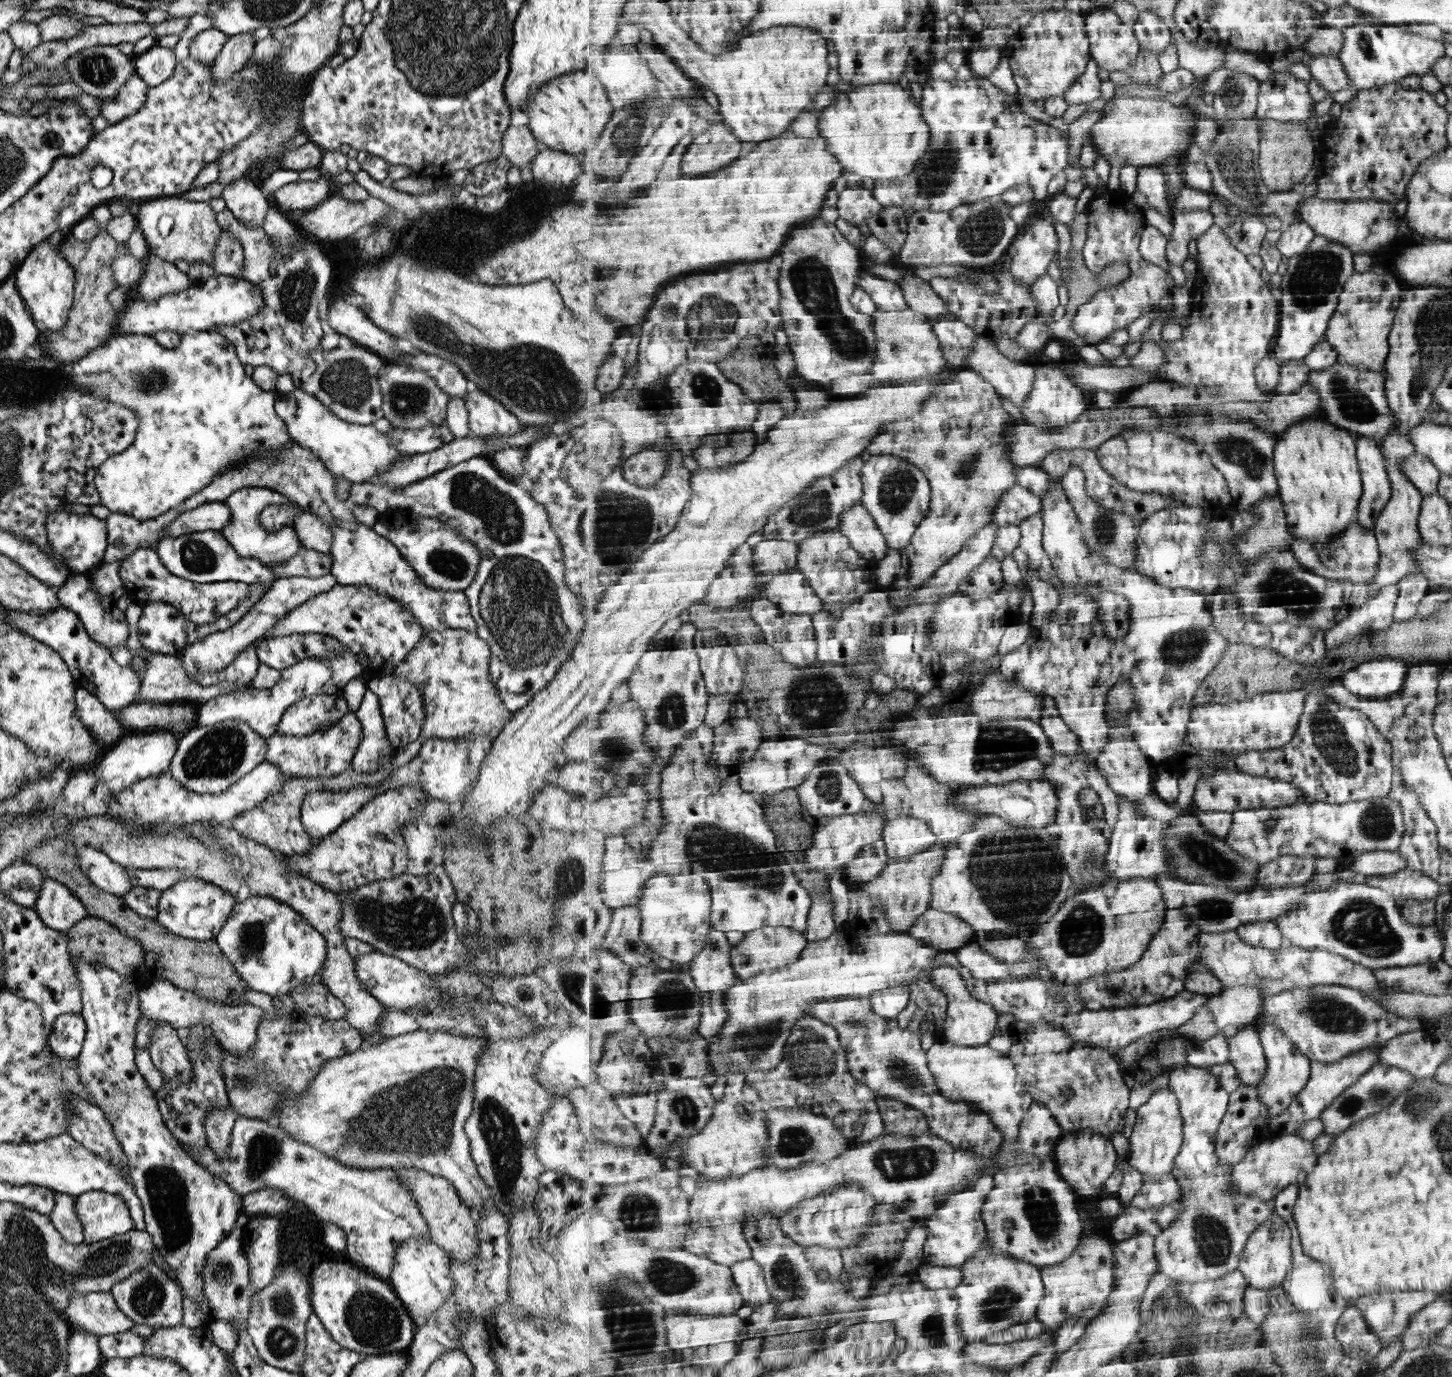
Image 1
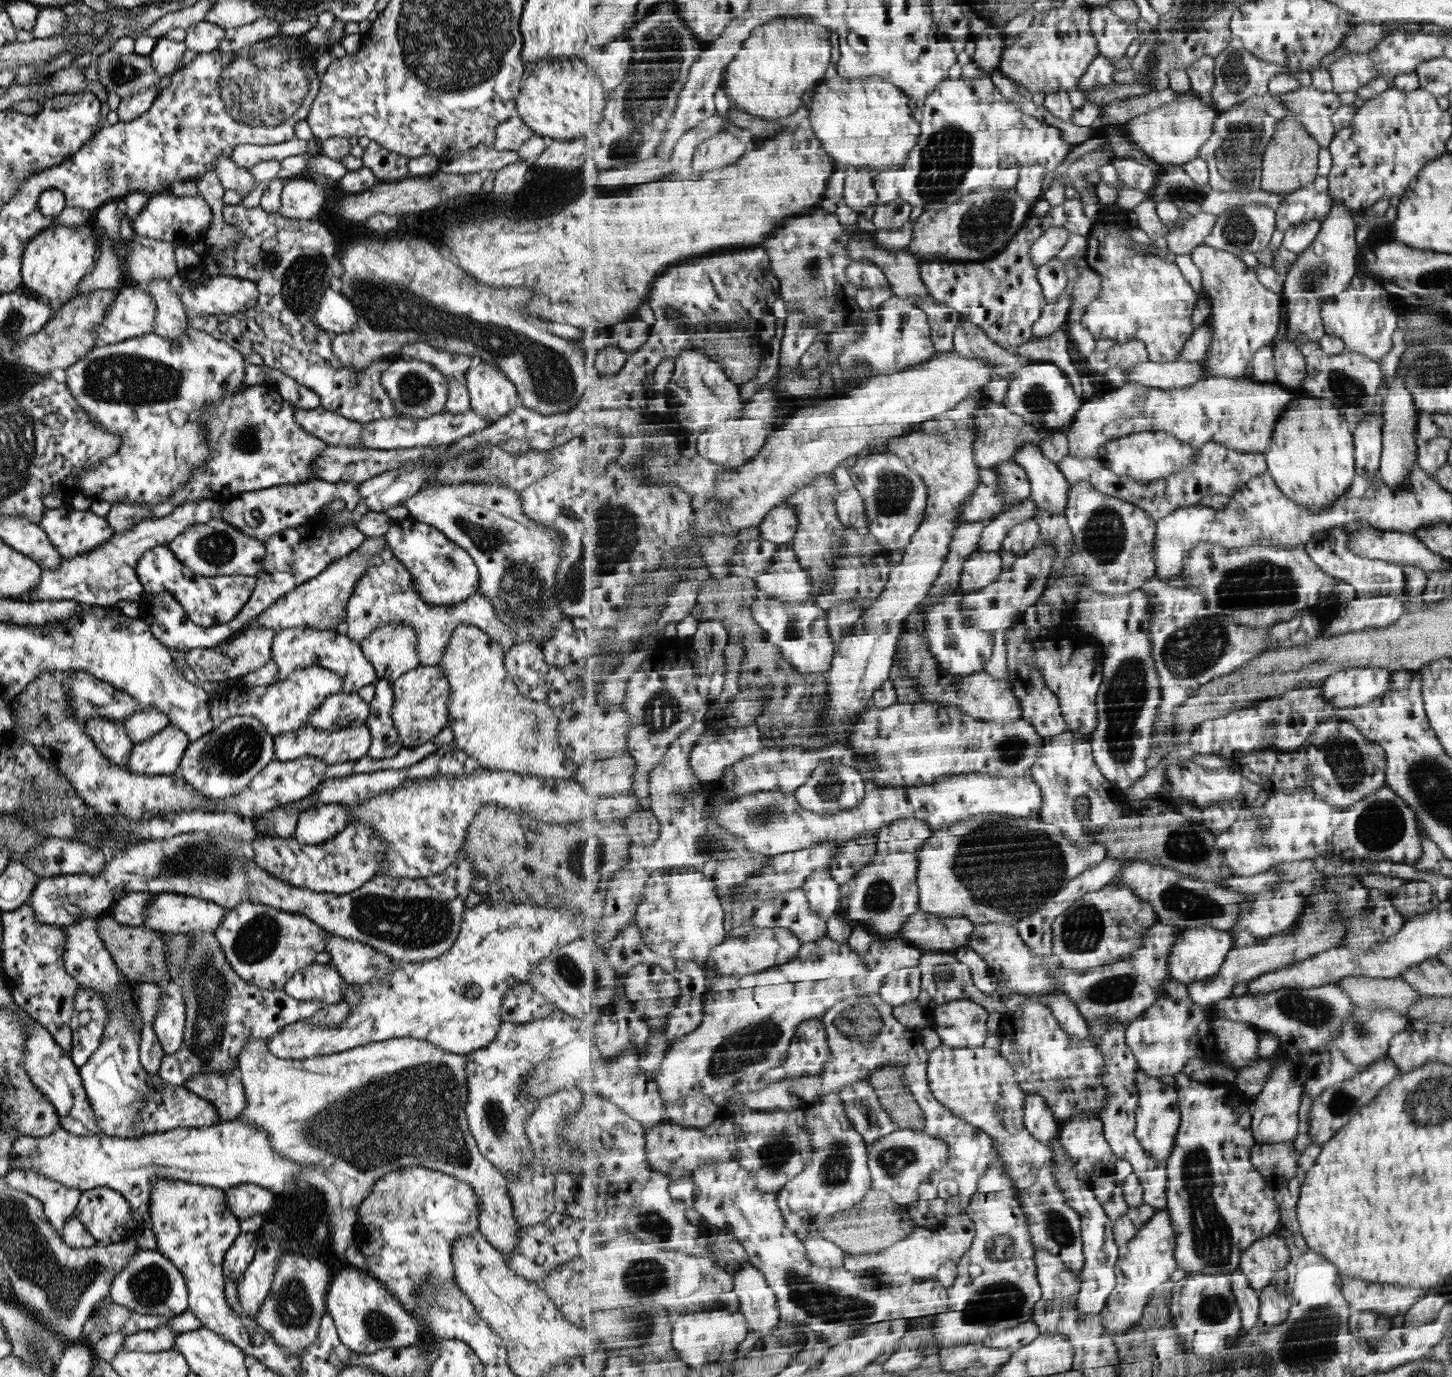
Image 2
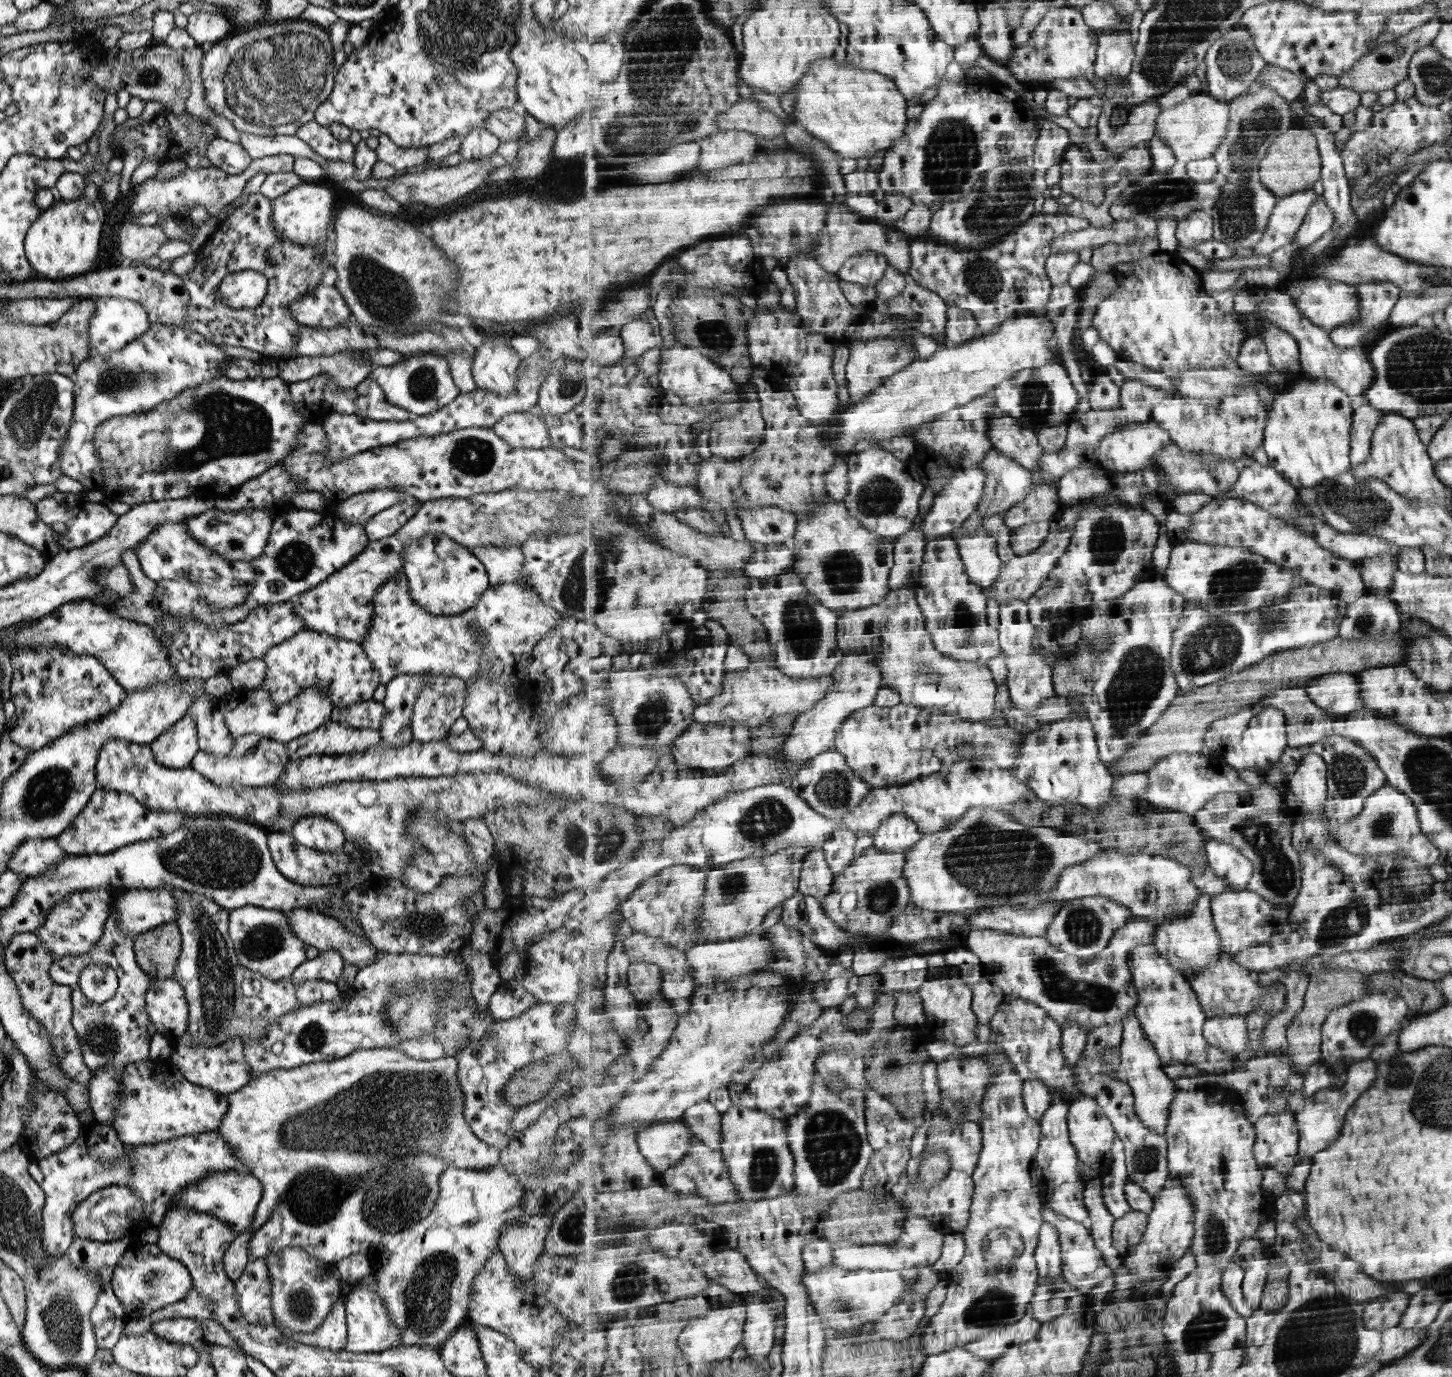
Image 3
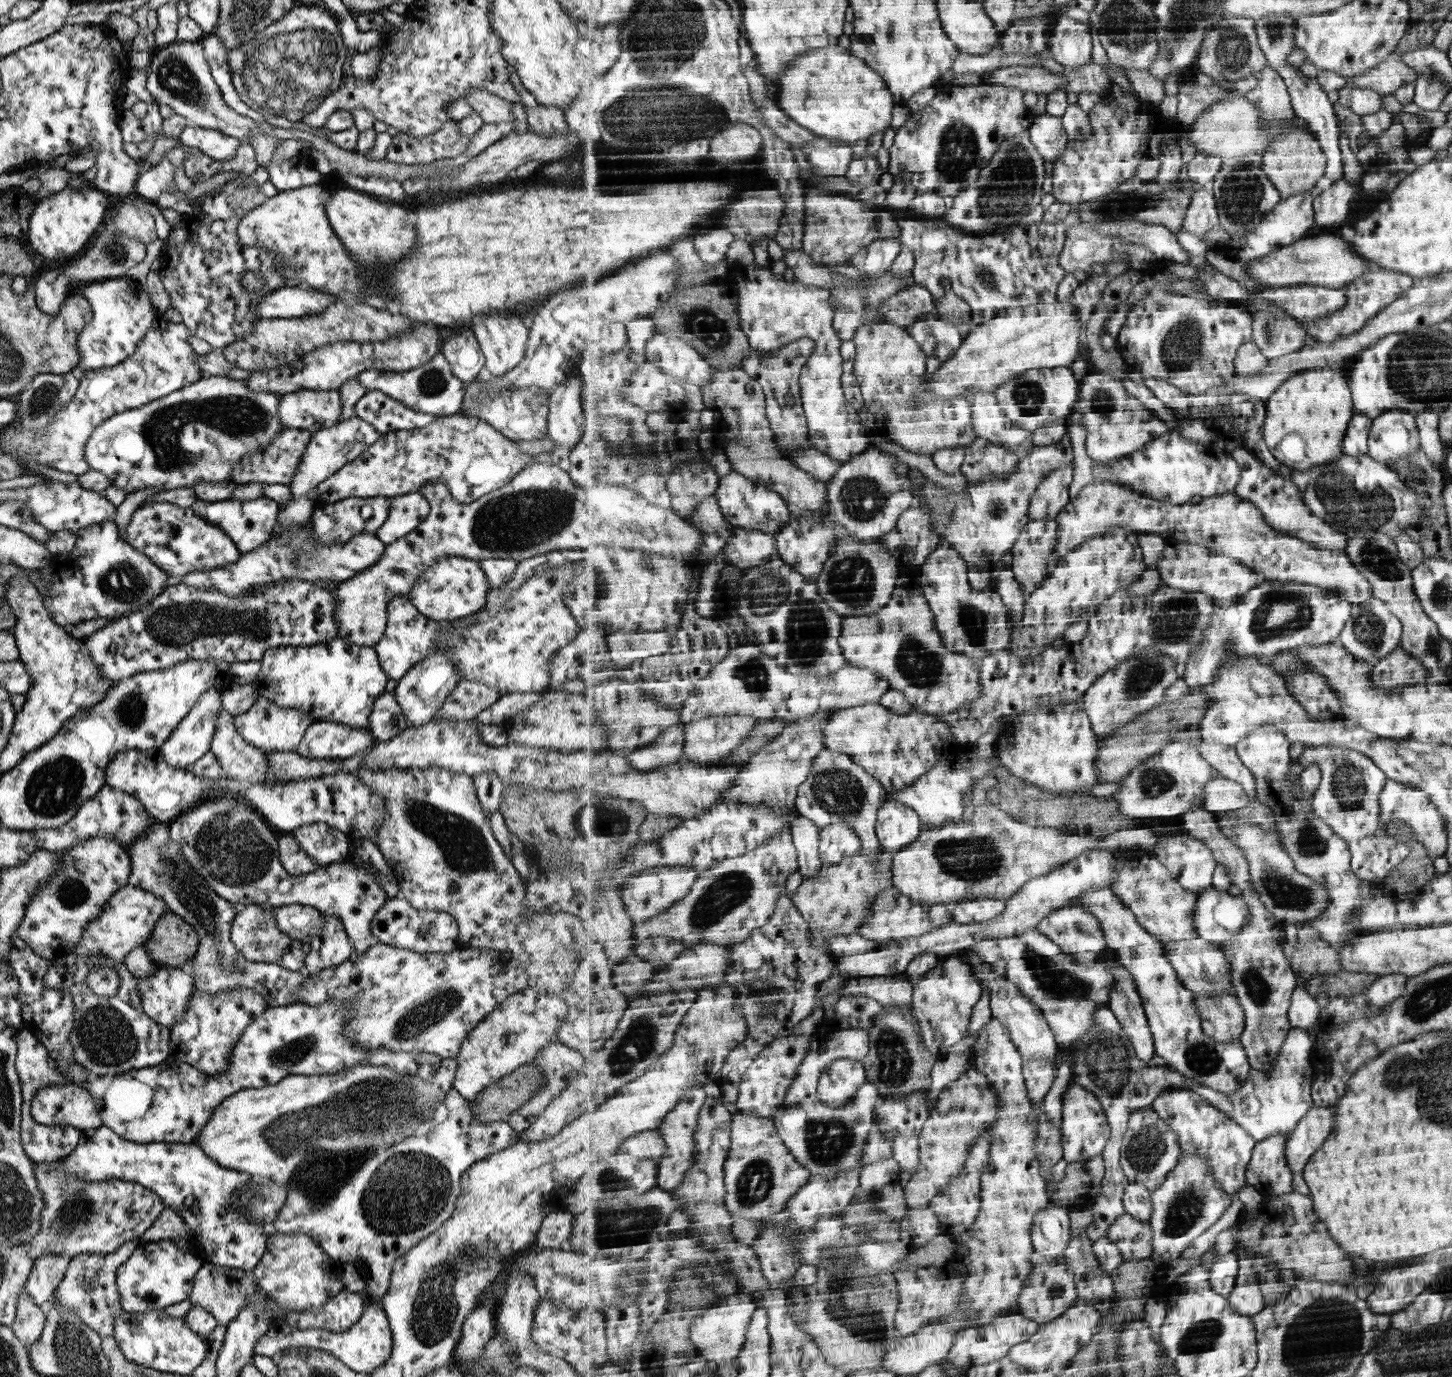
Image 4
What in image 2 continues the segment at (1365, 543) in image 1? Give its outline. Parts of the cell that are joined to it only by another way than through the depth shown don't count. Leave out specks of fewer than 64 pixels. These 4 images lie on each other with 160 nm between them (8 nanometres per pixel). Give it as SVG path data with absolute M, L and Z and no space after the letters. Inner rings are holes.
M1341 527L1322 530L1315 533L1313 538L1305 543L1305 549L1315 561L1315 564L1318 564L1329 576L1355 587L1357 597L1400 598L1404 602L1405 612L1423 610L1429 607L1429 603L1421 600L1422 596L1412 598L1406 594L1406 576L1401 565L1385 562L1384 560L1365 558L1355 554L1350 547L1351 539L1351 532L1341 529Z

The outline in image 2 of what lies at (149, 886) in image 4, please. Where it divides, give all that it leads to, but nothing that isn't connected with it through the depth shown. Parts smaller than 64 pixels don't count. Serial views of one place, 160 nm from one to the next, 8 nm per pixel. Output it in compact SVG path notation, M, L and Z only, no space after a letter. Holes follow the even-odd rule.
M214 932L185 934L192 944L178 979L185 990L183 1042L177 1052L161 1059L157 1075L165 1086L184 1086L192 1076L204 1072L227 1072L246 1040L265 1040L282 1026L306 1019L325 1006L317 1001L297 1001L282 989L271 993L245 983L225 960Z

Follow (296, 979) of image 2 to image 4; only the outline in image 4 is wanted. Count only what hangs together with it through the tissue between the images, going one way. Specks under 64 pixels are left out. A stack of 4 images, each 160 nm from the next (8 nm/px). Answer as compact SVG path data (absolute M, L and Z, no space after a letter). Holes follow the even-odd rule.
M337 917L324 918L325 923L321 927L321 931L317 936L310 940L310 951L304 957L304 966L302 972L304 974L317 974L323 968L331 968L348 960L352 951L352 944L345 934L345 929L341 925L341 921Z

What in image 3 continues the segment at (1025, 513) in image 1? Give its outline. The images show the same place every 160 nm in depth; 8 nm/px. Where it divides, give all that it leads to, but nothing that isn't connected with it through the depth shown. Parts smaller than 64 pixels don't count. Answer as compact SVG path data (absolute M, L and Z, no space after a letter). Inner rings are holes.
M979 467L958 468L956 475L944 488L944 491L936 495L931 511L920 515L913 529L919 525L923 529L927 542L954 535L955 531L962 528L964 522L979 510L985 491L986 472L983 469Z

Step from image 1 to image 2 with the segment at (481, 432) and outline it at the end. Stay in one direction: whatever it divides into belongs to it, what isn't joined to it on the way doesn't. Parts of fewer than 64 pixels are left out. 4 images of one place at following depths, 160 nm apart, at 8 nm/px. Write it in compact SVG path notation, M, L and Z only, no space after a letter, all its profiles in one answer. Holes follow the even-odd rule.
M481 362L464 374L471 411L481 418L495 422L516 408L515 388L505 375L489 363Z

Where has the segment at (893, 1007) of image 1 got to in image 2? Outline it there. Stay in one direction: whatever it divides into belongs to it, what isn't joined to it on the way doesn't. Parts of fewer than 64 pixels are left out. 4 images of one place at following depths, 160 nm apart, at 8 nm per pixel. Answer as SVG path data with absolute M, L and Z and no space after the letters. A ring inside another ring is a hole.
M909 966L896 970L891 976L886 976L885 987L881 988L881 997L885 1002L892 1004L893 1006L903 1006L911 1002L911 1000L917 1001L919 994L921 994L922 974L920 966Z

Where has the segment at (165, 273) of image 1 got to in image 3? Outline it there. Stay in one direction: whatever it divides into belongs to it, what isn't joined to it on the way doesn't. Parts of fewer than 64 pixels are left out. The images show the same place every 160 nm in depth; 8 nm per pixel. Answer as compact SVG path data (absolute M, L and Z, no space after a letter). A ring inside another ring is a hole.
M132 222L122 224L118 230L119 252L126 262L149 260L168 239L157 225L140 226Z

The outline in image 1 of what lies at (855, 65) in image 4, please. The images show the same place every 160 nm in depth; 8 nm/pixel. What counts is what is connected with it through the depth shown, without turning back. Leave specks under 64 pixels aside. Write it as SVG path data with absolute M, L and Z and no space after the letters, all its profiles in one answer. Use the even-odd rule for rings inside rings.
M884 82L883 84L861 85L851 88L848 93L839 92L836 101L833 101L833 103L829 105L829 108L822 110L823 113L820 116L820 131L828 140L829 150L833 152L833 154L837 154L836 157L837 160L839 160L839 164L841 164L841 169L844 170L845 173L852 173L859 177L869 178L873 185L871 191L873 192L873 196L875 196L877 184L879 184L879 188L889 190L891 184L895 184L897 180L901 180L901 178L913 173L913 171L917 169L917 162L920 162L920 160L926 156L926 152L928 152L928 148L930 148L930 144L932 144L932 130L928 121L925 120L922 111L922 99L915 100L913 94L911 94L911 89L907 88L905 83L889 84Z

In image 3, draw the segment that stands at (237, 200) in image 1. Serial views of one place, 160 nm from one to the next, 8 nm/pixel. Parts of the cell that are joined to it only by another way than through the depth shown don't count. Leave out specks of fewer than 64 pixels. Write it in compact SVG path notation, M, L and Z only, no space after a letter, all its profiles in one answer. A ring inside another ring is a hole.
M220 137L206 144L205 157L211 166L219 168L227 175L237 175L249 167L249 155L239 143L231 143Z

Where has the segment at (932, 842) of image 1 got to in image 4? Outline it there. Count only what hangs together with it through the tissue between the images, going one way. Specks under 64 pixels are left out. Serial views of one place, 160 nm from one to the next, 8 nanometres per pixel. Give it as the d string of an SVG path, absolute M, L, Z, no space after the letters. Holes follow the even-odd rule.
M887 800L879 809L876 833L887 853L897 853L911 845L922 831L919 813L904 802Z

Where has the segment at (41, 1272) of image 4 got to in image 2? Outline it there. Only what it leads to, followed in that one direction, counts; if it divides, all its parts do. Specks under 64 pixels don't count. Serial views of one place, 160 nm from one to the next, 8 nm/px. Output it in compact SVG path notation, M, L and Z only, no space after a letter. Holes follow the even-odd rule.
M22 1168L10 1169L2 1178L9 1188L26 1192L41 1202L45 1218L52 1229L60 1234L64 1220L72 1216L79 1200L78 1188L63 1186L60 1182ZM237 1184L224 1190L226 1207L239 1220L271 1210L275 1194L256 1184Z

